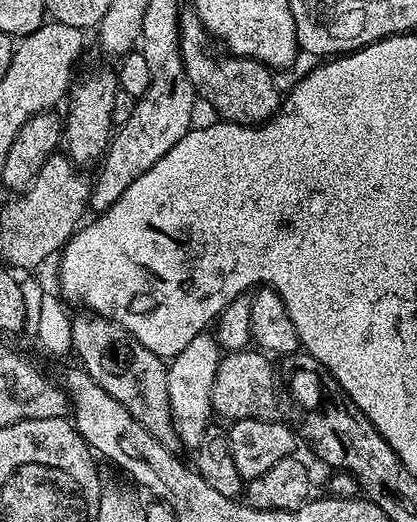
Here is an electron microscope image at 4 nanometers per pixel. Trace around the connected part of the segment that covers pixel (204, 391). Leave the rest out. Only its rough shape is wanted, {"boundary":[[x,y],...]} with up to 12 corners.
{"boundary":[[193,337],[167,366],[183,448],[199,450],[214,411],[222,352]]}

